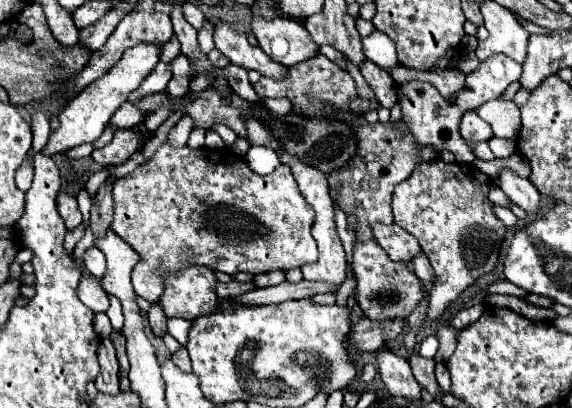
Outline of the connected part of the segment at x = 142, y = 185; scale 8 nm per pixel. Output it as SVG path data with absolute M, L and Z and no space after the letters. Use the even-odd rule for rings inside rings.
M166 138L150 160L114 182L112 196L114 220L110 228L140 254L140 264L132 272L132 284L134 292L148 302L160 300L164 292L162 274L174 274L190 266L206 266L226 274L264 274L272 270L286 272L290 268L302 268L304 264L318 260L316 240L310 234L314 210L306 204L286 164L260 176L250 170L244 158L230 150L190 148L188 144L176 148Z

